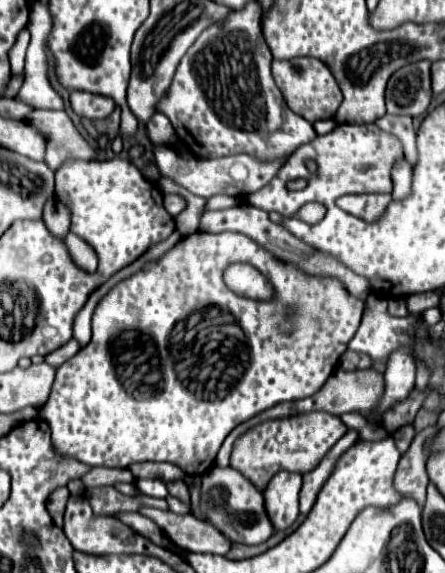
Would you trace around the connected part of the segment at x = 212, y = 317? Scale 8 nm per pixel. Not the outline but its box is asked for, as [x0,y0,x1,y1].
[40,233,362,475]

